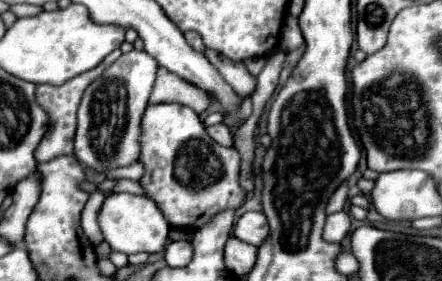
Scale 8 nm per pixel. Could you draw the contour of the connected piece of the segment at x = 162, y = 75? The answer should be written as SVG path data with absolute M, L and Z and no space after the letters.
M158 67L150 103L180 103L194 109L196 113L202 113L208 107L210 97L202 89L186 83L174 73L168 73L168 69Z

